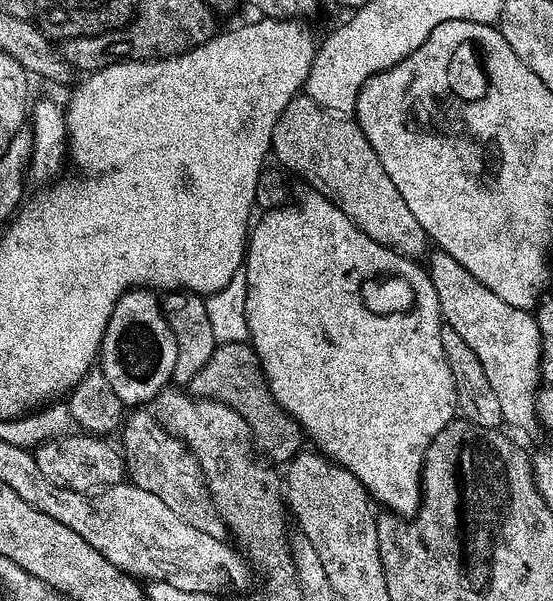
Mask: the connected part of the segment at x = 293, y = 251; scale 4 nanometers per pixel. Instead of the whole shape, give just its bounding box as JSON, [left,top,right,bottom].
[244,191,458,519]

